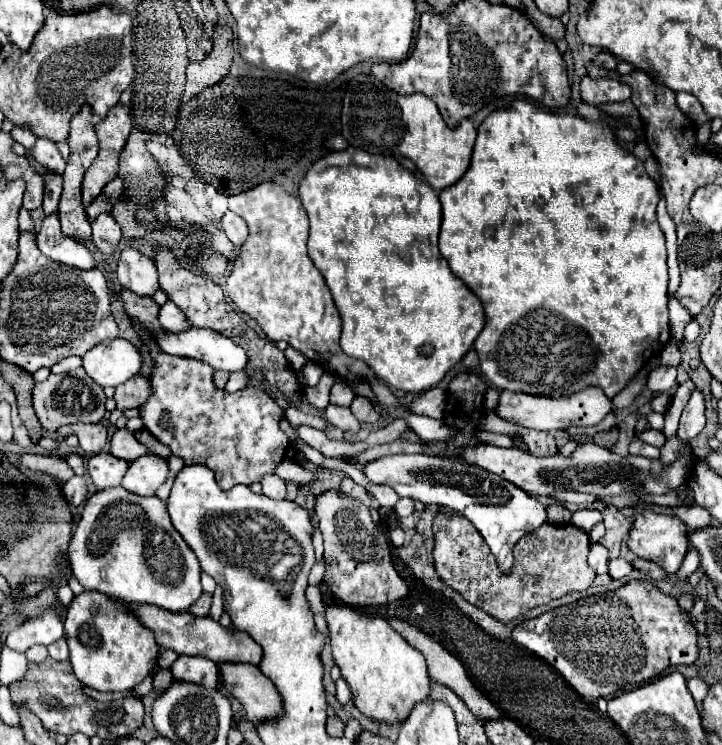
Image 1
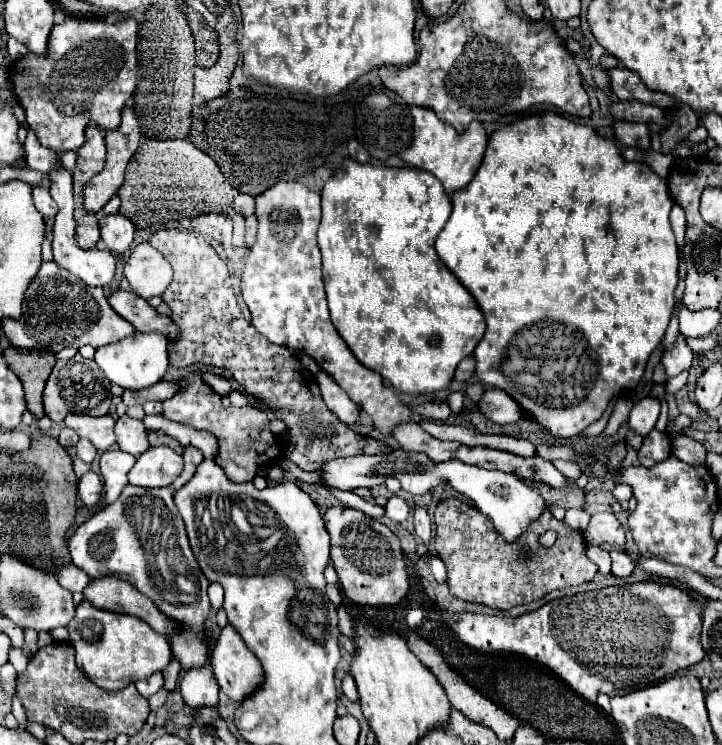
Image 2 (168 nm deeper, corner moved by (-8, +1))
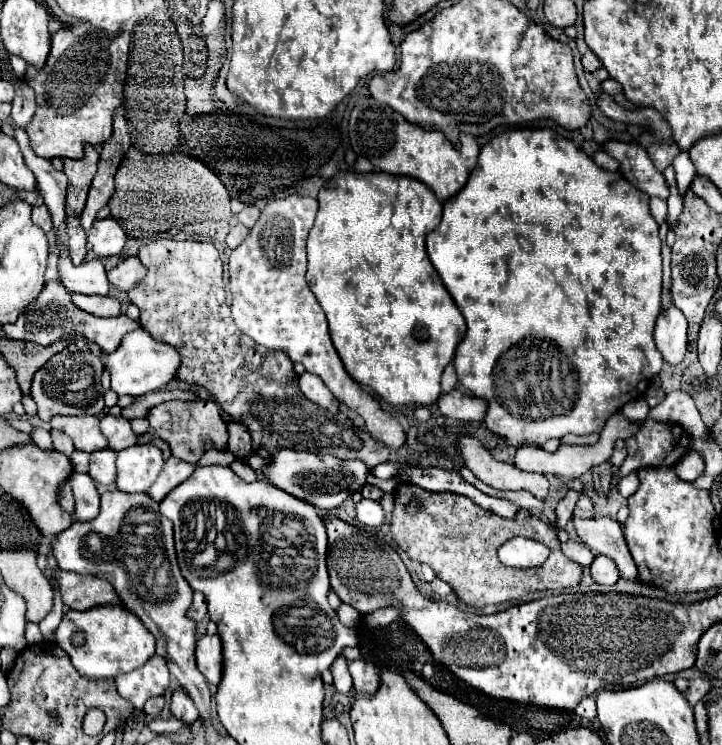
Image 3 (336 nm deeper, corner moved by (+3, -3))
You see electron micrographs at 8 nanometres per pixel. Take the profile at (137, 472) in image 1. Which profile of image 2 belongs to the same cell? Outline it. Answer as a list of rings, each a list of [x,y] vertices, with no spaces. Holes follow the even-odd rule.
[[[150,447],[130,469],[130,483],[140,487],[168,487],[182,471],[182,455],[170,447]]]

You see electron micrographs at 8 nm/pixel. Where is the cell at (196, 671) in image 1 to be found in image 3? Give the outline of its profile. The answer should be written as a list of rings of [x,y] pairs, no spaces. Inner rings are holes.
[[[179,687],[177,691],[173,691],[173,697],[171,697],[171,713],[175,719],[179,719],[185,727],[193,725],[197,719],[199,719],[199,711],[197,707],[193,705],[193,701],[189,699],[189,695]]]

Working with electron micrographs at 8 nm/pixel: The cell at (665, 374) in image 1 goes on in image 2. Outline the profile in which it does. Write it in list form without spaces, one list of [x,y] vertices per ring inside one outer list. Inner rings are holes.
[[[678,335],[676,345],[670,351],[666,351],[666,355],[662,357],[662,365],[666,369],[666,377],[672,379],[672,377],[680,375],[684,369],[688,369],[692,365],[692,359],[694,359],[694,353],[686,347],[684,337]]]

